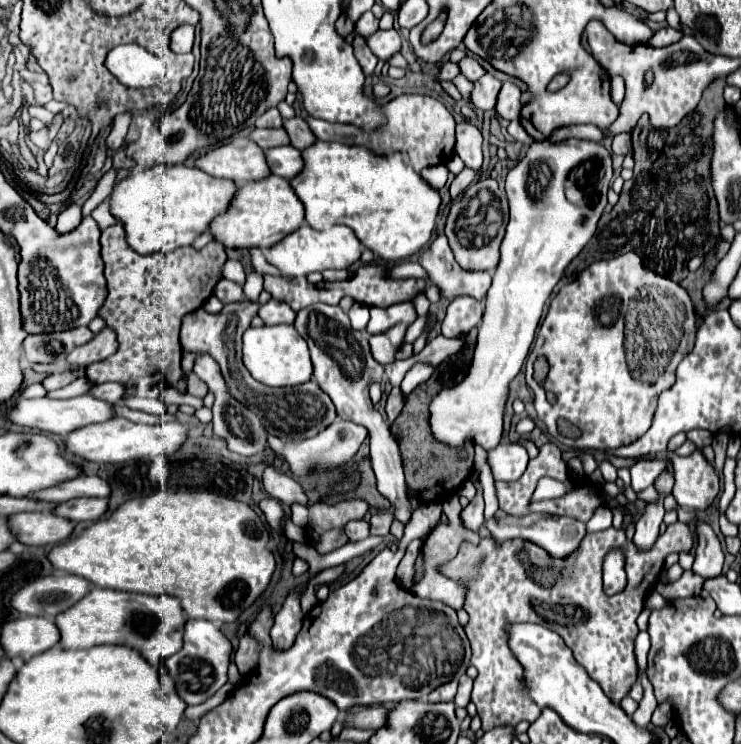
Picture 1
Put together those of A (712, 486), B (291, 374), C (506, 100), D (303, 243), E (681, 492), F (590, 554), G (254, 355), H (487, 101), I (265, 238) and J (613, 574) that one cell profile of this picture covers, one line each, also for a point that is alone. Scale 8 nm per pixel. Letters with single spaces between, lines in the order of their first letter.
A E
B G
C
D
F
H
I
J

